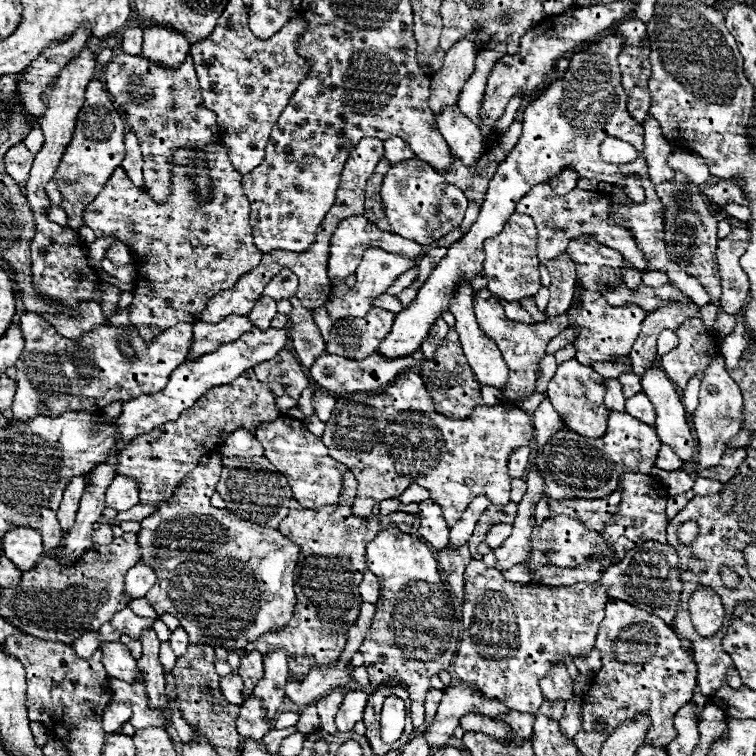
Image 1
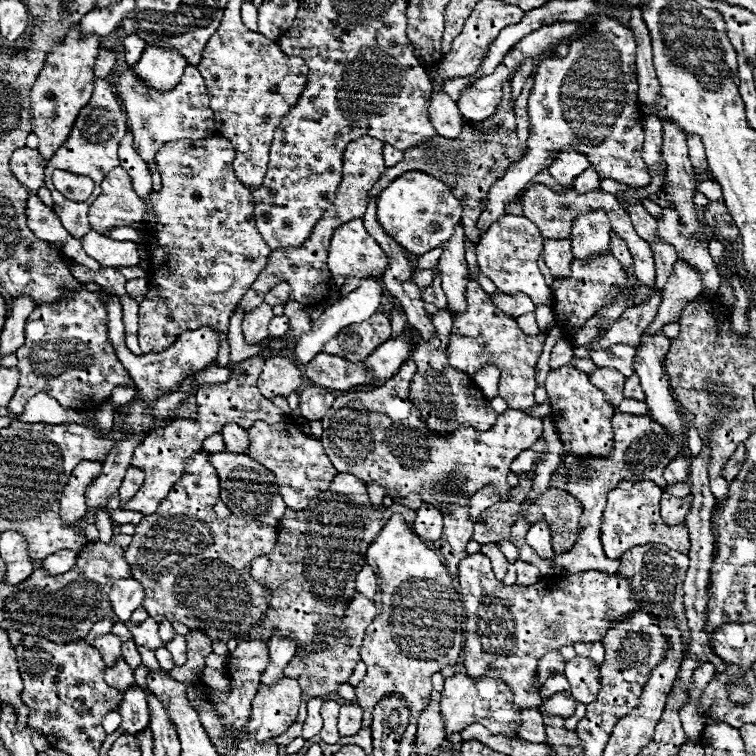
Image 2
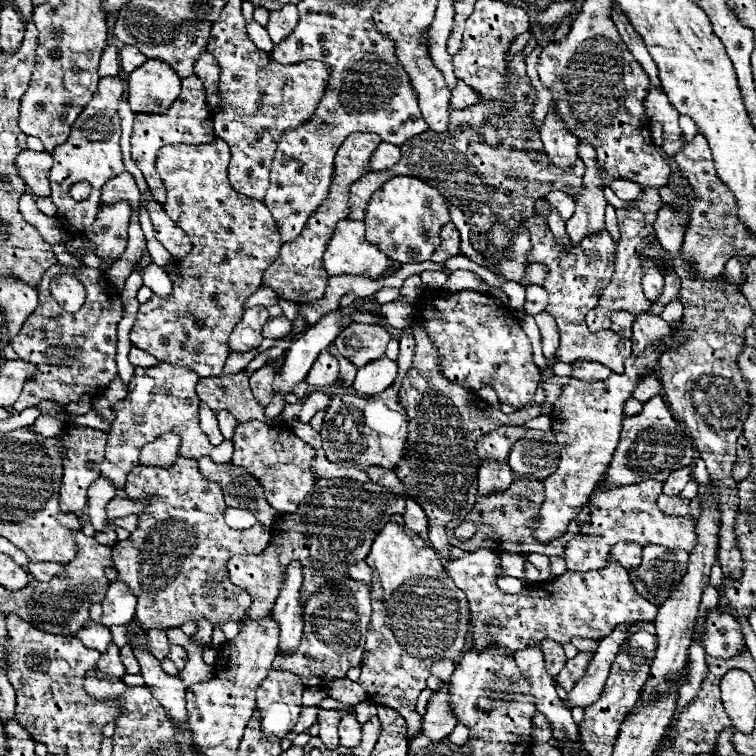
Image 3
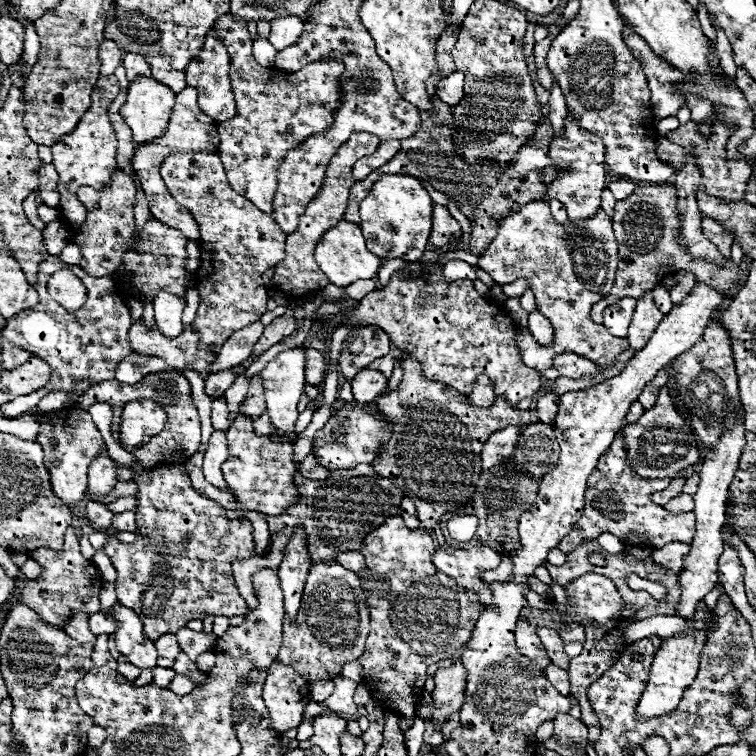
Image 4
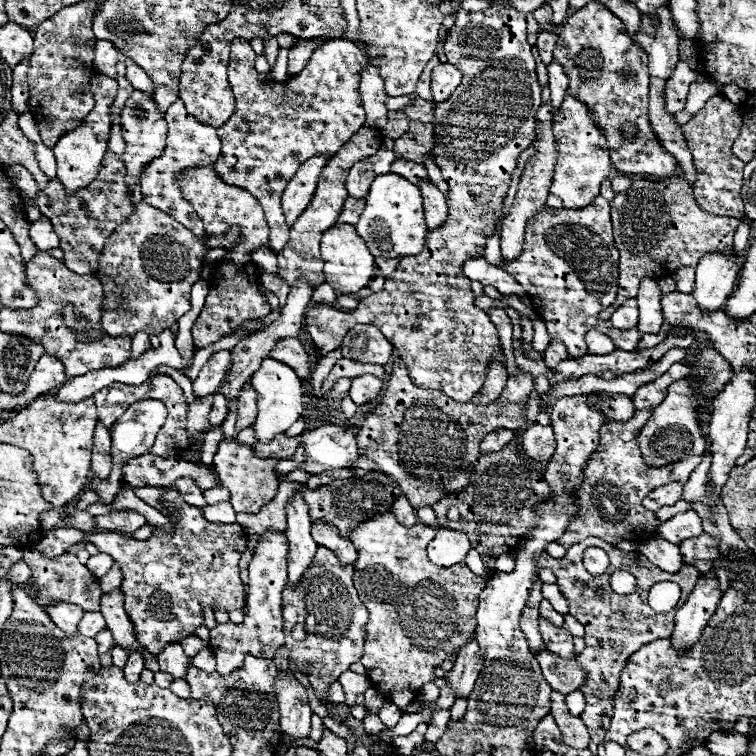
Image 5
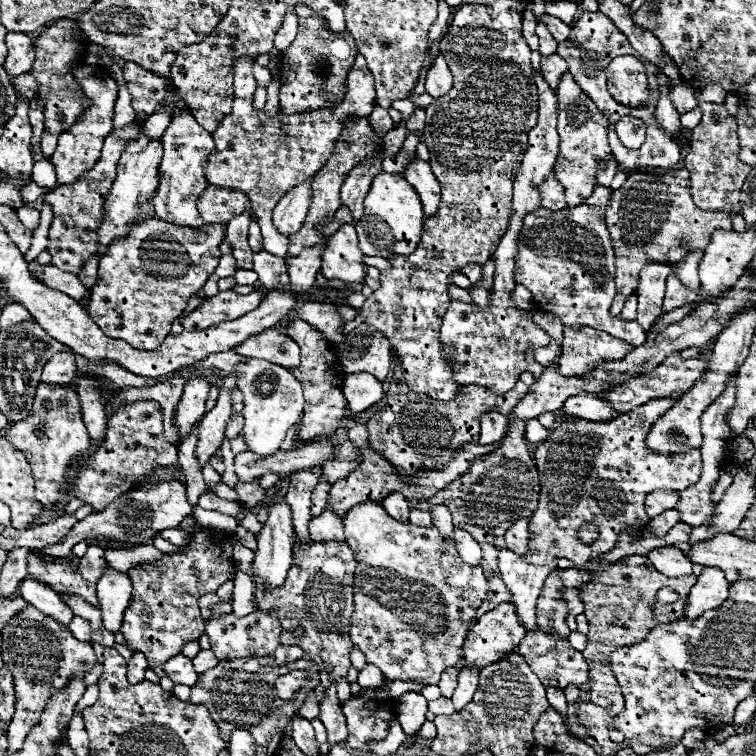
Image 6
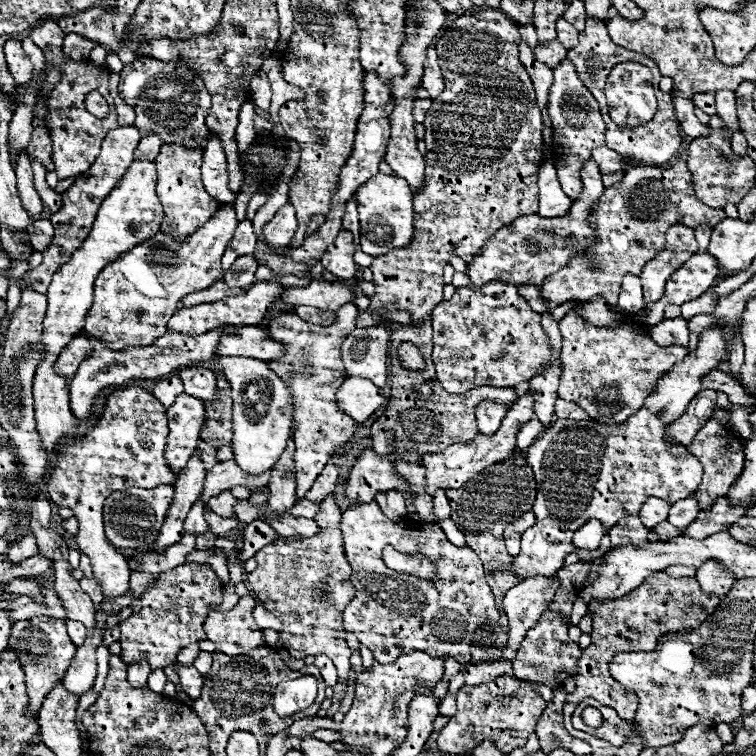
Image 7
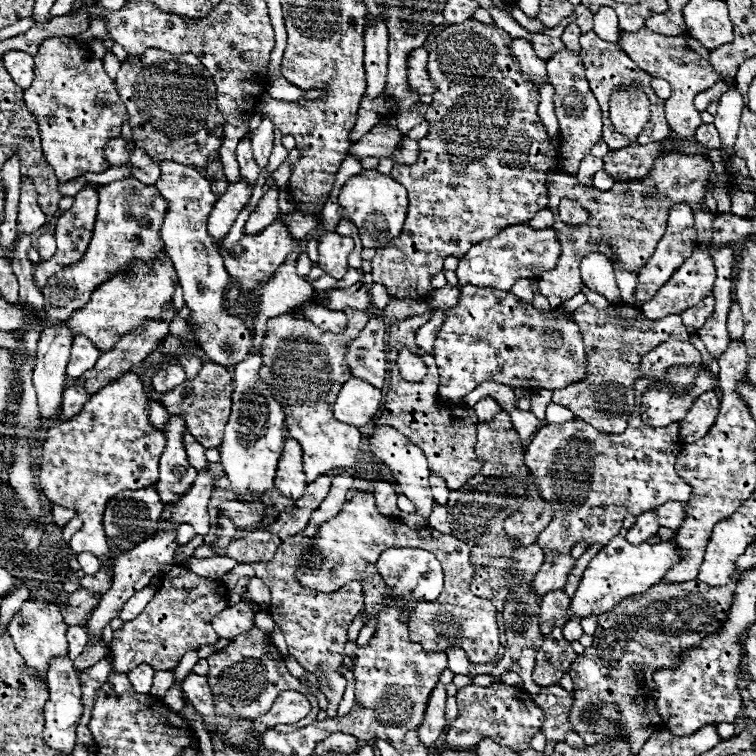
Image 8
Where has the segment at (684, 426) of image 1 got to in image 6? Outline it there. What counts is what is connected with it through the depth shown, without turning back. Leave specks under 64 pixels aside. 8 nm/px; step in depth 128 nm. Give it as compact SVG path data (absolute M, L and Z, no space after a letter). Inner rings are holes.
M650 264L642 270L638 280L638 312L636 322L648 330L660 314L664 292L666 292L666 278L670 276L672 266L666 264Z

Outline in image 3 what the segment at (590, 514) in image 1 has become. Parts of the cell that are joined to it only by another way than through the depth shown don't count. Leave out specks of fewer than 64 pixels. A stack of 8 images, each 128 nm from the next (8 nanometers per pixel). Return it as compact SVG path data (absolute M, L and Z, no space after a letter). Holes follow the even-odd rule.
M516 478L510 484L510 488L504 492L492 492L484 498L476 498L474 510L466 516L466 520L476 522L476 528L478 528L476 534L468 542L458 542L452 538L450 544L460 550L466 550L466 552L474 552L478 548L490 548L496 552L516 552L516 554L538 552L538 554L546 554L546 556L564 556L564 544L570 538L574 538L574 532L566 532L566 536L562 536L550 544L540 544L534 540L534 536L528 536L530 532L528 532L526 524L538 516L542 500L544 500L544 486L540 480Z

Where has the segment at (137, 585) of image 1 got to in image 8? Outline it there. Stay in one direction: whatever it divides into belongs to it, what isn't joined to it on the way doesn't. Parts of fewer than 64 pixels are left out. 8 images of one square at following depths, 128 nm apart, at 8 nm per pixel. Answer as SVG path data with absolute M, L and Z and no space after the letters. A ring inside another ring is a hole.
M70 626L66 638L68 638L68 644L70 644L68 646L68 658L74 660L84 652L84 646L88 644L88 636L80 626Z

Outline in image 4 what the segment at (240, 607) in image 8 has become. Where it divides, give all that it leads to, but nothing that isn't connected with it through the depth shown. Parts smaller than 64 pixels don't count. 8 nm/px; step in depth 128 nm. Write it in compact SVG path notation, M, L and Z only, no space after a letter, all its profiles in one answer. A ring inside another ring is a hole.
M258 570L252 574L252 584L254 584L254 592L258 594L258 606L246 614L244 624L228 628L214 644L214 654L216 654L216 666L212 670L252 670L252 666L256 668L268 668L274 660L276 654L282 646L282 618L284 618L284 604L282 604L282 588L278 586L280 578L276 570Z

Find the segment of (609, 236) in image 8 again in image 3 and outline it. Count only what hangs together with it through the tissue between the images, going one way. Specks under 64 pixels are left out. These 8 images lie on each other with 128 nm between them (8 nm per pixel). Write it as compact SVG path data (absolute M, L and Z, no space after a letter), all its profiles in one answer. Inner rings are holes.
M644 188L644 194L636 200L630 202L630 208L618 208L618 228L620 228L620 240L616 246L616 272L610 280L610 284L602 290L598 306L594 310L590 310L586 314L586 324L590 330L610 330L610 314L616 310L628 310L632 314L640 314L646 312L652 302L644 296L642 292L642 276L644 276L644 268L642 268L642 258L648 258L656 268L664 266L664 248L660 244L652 244L648 242L648 236L654 232L654 222L658 218L658 210L664 206L658 190L650 190Z

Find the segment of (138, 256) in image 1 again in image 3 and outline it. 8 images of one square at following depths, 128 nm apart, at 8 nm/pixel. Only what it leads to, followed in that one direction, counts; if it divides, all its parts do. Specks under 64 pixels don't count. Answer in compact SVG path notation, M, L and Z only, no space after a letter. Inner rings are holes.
M222 140L212 144L164 146L156 170L166 186L166 214L188 234L192 252L180 260L182 282L170 300L152 296L140 306L130 330L130 342L160 362L186 366L200 378L220 374L228 358L228 338L240 322L246 300L262 286L264 270L278 258L282 238L270 210L230 188L226 168L230 148ZM122 172L118 178L112 178L102 186L102 204L114 204L118 200L126 200L134 210L138 210L138 186L130 172Z

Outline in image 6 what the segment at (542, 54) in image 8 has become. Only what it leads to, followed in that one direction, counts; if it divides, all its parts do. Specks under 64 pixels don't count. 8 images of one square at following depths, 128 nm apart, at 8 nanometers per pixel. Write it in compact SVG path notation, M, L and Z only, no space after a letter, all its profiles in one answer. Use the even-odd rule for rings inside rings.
M550 54L550 56L542 56L540 60L540 70L544 74L544 78L548 80L548 84L556 90L558 82L560 82L560 76L568 70L566 66L566 60L558 54Z

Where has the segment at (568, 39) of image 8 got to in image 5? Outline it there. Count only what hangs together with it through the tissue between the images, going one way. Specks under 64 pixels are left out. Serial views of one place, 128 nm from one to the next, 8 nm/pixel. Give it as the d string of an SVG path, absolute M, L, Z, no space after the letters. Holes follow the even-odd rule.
M540 6L540 8L536 10L536 20L538 20L538 24L540 24L544 30L548 30L548 32L558 32L558 26L552 24L552 8L550 8L550 6Z

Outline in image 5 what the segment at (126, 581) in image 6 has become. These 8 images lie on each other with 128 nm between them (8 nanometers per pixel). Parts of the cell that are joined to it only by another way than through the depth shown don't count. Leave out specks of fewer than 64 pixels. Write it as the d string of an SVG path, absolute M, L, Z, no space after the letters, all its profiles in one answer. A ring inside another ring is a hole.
M112 590L108 594L102 594L100 602L102 602L102 610L100 612L104 614L106 626L112 632L116 644L122 646L128 654L142 652L144 646L134 638L134 626L132 626L130 618L124 612L122 592L120 590Z

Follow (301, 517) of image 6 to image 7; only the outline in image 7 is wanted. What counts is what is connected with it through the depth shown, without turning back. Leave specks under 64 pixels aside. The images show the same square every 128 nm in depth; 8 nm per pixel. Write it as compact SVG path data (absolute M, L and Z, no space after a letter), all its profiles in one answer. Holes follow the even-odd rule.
M350 303L340 307L335 313L337 321L330 328L314 326L310 322L304 322L304 320L300 320L292 312L284 312L284 314L276 316L276 318L268 320L268 324L266 324L270 338L274 338L276 342L286 344L286 352L282 354L282 358L270 360L268 366L270 366L270 370L274 370L274 374L278 374L278 378L282 378L290 386L290 392L294 394L294 436L292 438L296 442L294 460L296 460L296 484L298 484L296 486L296 494L298 494L298 500L304 498L304 494L310 490L310 486L314 484L314 480L318 478L318 474L322 472L322 468L328 464L328 460L332 456L338 456L340 450L356 434L356 422L352 422L350 416L346 416L344 412L338 410L334 392L348 378L348 374L344 370L344 364L340 360L340 346L342 346L346 334L350 334L356 328L356 320L358 320L360 310L354 303Z

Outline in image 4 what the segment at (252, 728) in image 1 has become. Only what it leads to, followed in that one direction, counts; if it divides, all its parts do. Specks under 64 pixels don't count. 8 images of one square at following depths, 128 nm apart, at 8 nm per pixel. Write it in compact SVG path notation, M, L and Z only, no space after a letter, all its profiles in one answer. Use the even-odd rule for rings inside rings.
M274 660L262 698L268 706L272 726L278 732L286 732L302 724L306 704L310 702L310 688L292 666L282 666L282 662Z

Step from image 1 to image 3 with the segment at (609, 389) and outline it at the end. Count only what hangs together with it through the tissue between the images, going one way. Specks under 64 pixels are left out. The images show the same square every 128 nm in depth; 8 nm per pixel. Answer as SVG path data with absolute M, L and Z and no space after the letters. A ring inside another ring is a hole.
M578 360L572 364L572 376L582 378L586 382L600 382L602 378L608 378L612 374L610 368L602 366L600 362L590 362L590 360Z

